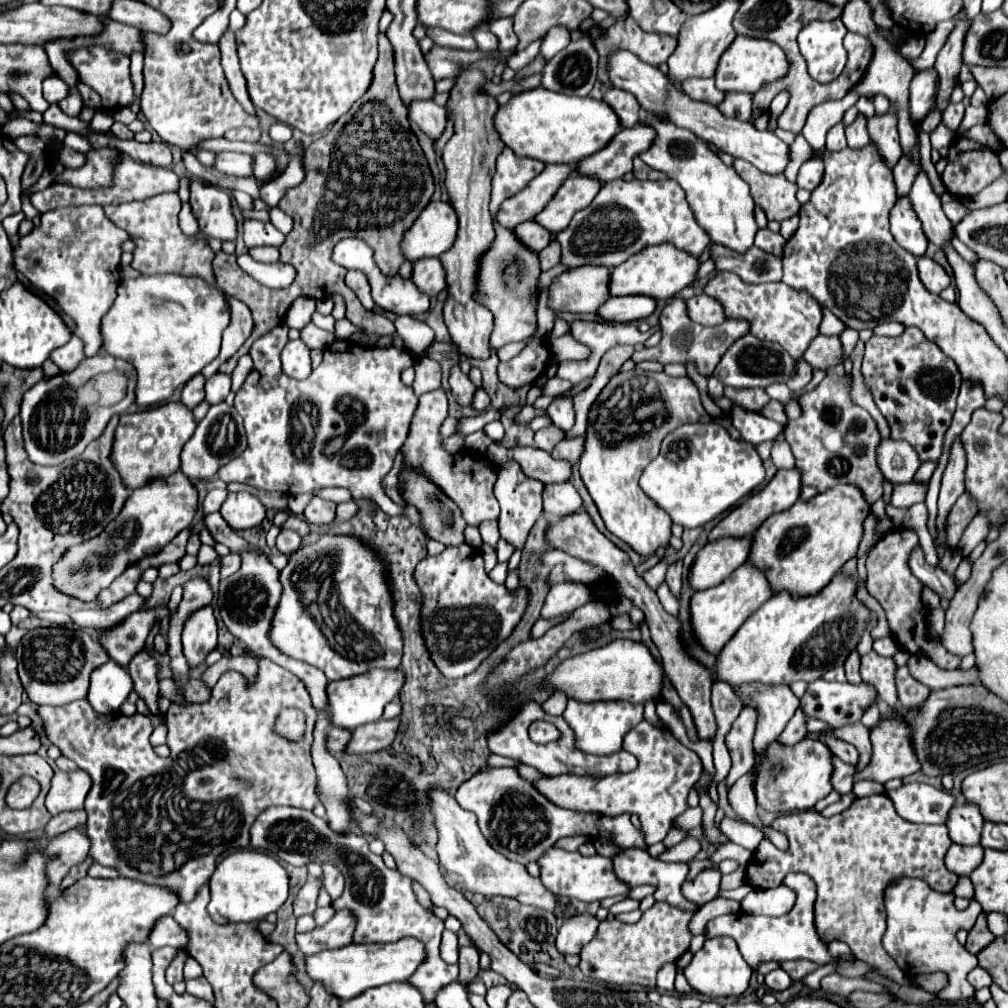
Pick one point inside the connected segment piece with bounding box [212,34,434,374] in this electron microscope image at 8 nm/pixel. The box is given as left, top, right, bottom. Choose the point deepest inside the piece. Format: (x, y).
(367, 178)

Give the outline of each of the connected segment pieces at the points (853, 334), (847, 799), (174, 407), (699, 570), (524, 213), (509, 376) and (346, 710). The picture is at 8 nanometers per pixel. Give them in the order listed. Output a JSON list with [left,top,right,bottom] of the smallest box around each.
[[840,328,858,358],[820,794,854,816],[110,402,196,490],[688,538,750,592],[494,164,574,228],[498,340,550,388],[328,670,404,730]]

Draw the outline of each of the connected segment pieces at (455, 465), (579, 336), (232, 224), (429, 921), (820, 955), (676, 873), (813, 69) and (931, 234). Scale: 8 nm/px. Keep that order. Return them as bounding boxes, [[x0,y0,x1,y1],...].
[[402,388,500,526],[570,320,648,380],[190,178,238,242],[250,806,458,1002],[708,872,832,970],[612,850,698,910],[800,16,847,82],[908,170,954,250]]

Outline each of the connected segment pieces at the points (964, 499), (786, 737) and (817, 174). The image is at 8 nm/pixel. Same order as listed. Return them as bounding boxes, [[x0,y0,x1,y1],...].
[[946,492,978,550],[778,708,808,744],[798,160,824,190]]

